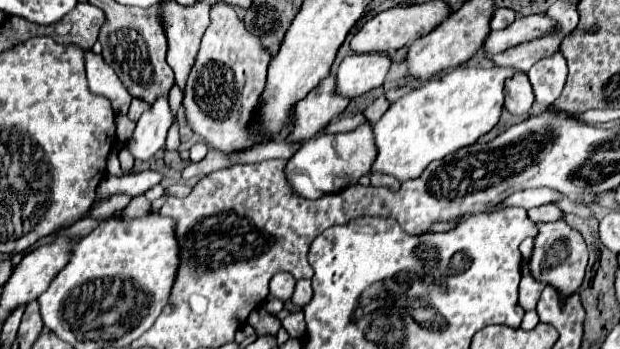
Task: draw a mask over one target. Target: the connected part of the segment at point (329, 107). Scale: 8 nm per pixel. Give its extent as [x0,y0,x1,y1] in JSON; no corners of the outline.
[291,70,349,142]

